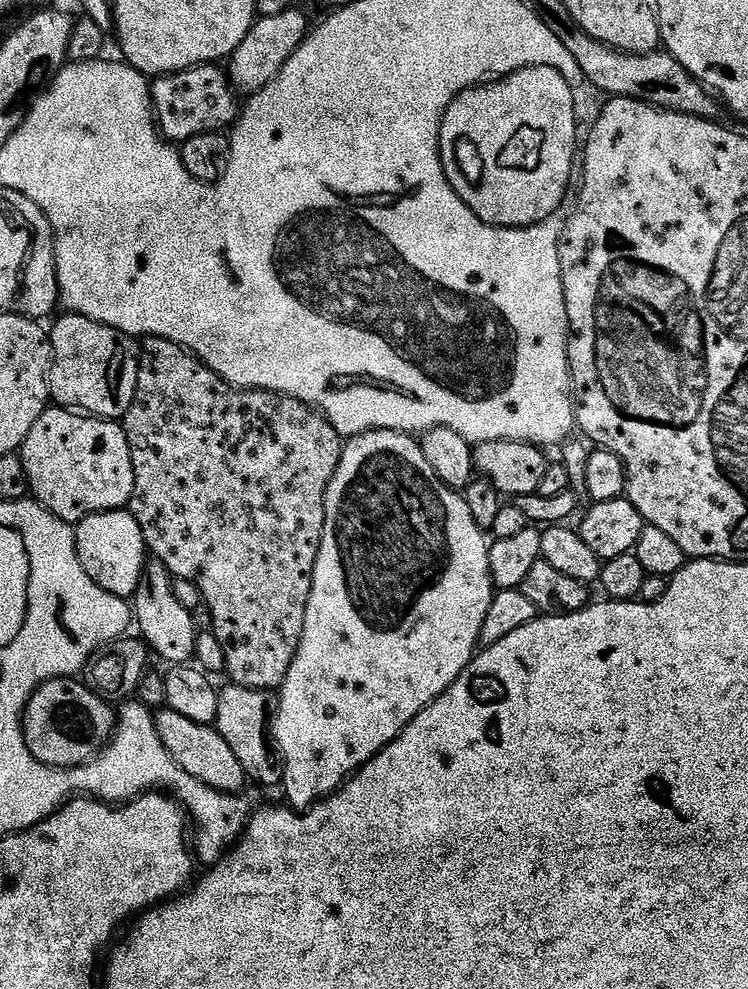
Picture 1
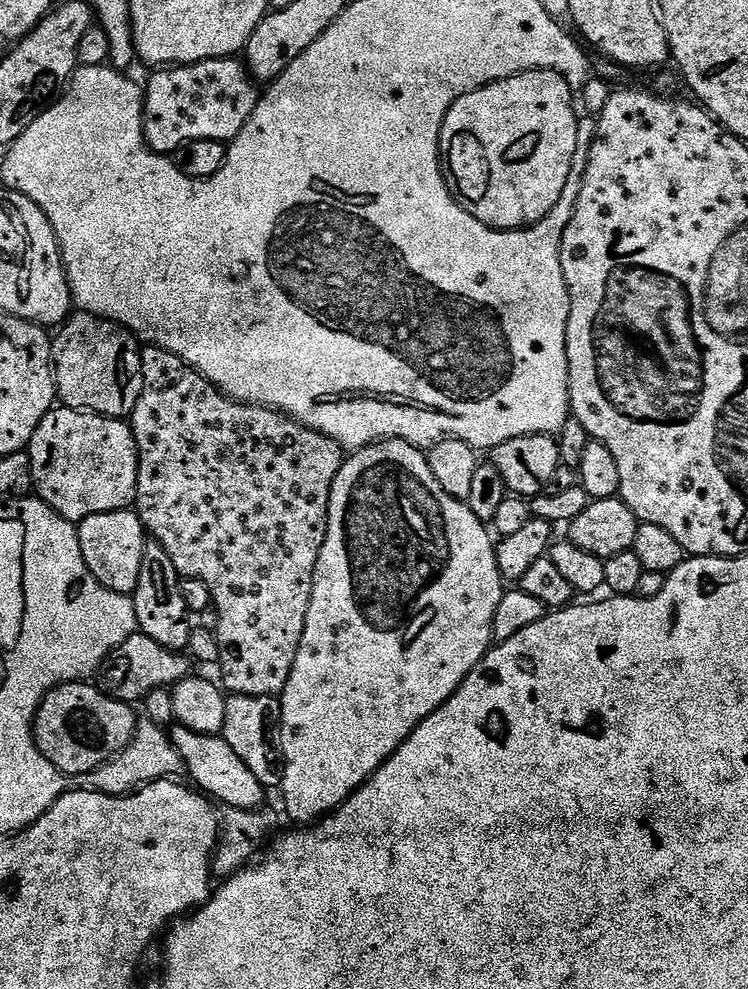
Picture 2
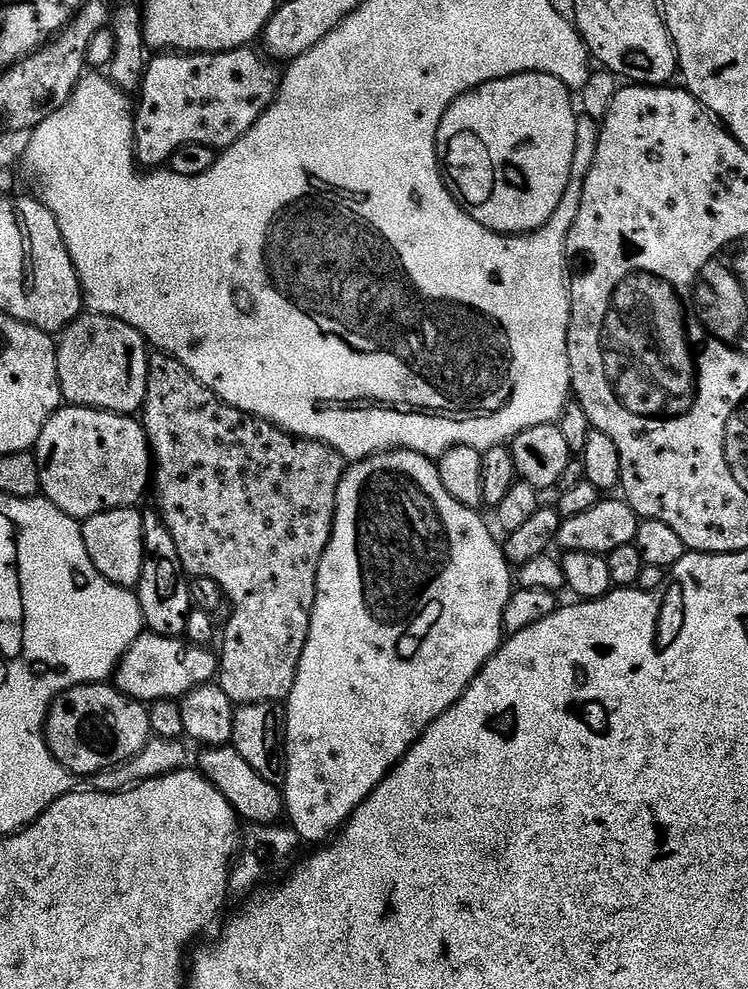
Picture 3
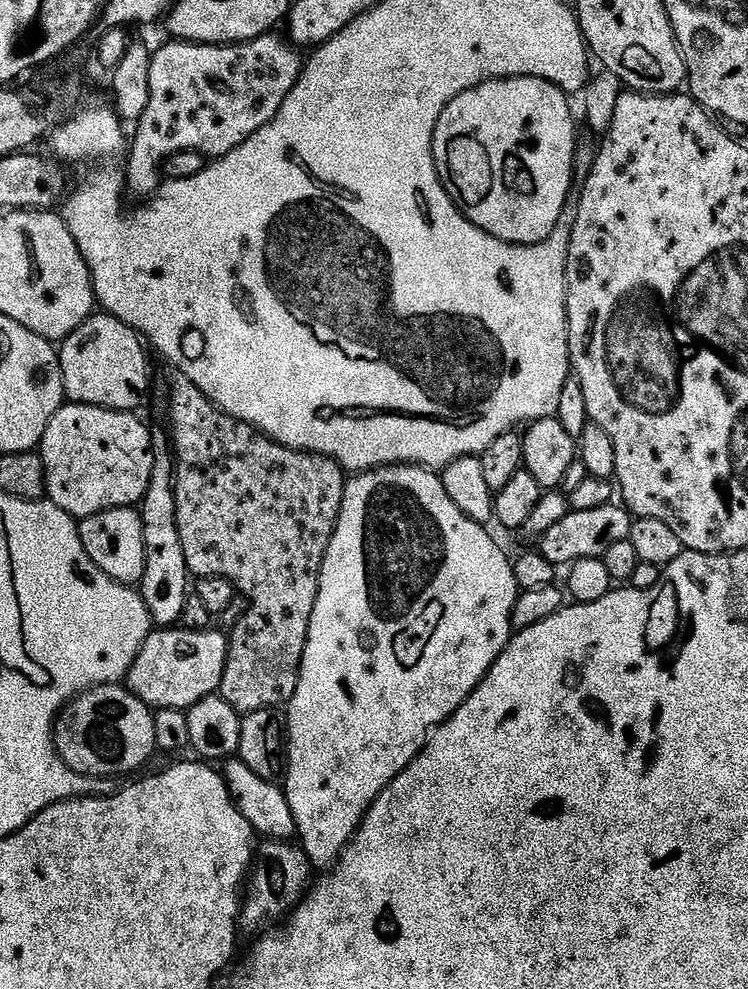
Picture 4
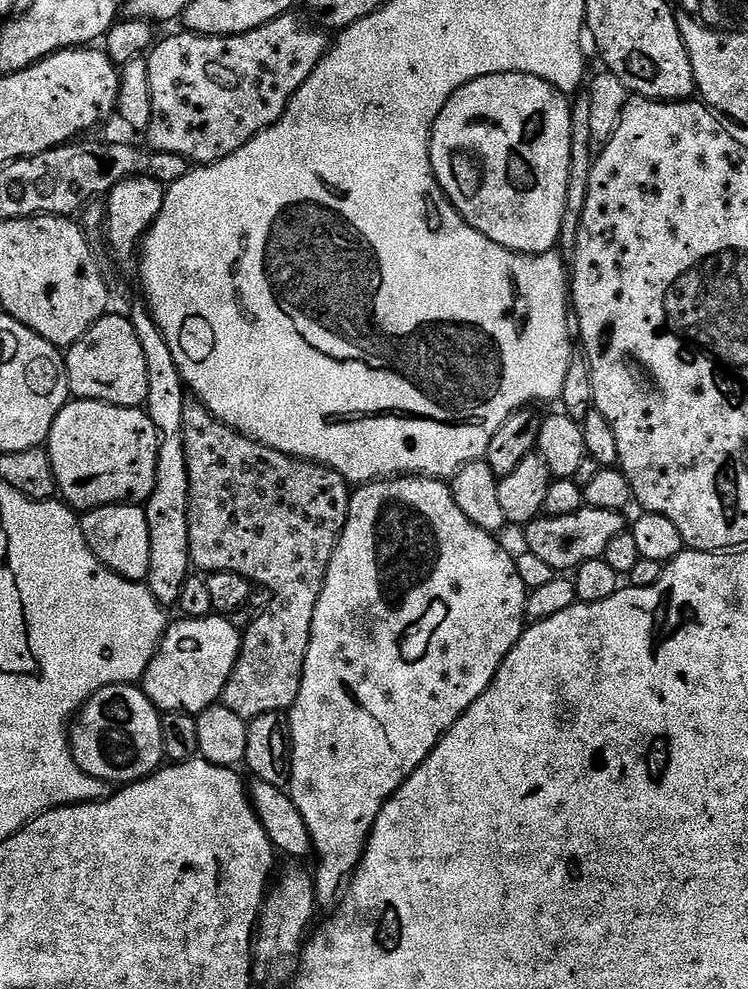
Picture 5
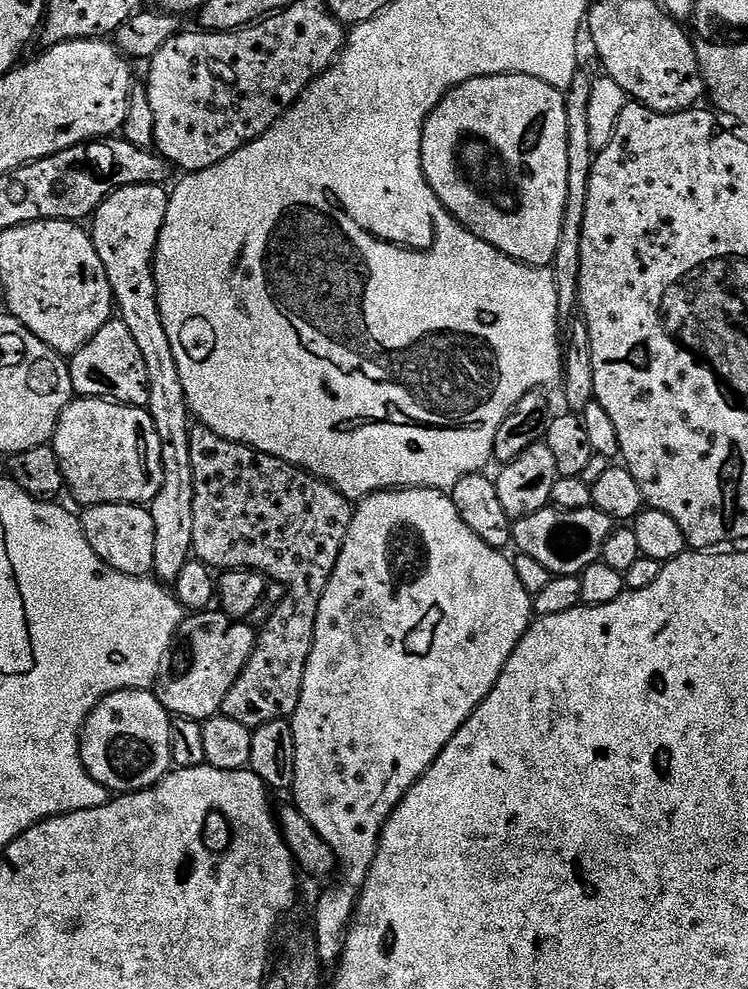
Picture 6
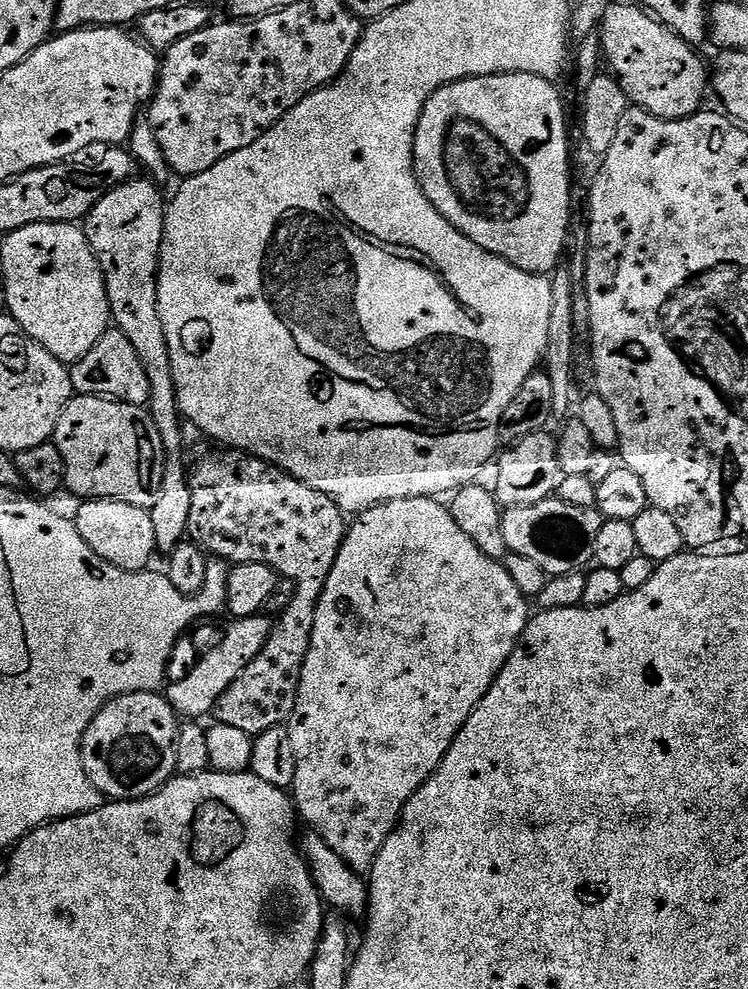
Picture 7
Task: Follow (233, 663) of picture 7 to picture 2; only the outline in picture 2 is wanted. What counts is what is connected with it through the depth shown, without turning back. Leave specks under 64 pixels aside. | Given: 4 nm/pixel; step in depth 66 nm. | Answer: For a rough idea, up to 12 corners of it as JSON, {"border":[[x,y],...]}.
{"border":[[134,634],[108,655],[102,688],[135,705],[190,674],[183,651]]}

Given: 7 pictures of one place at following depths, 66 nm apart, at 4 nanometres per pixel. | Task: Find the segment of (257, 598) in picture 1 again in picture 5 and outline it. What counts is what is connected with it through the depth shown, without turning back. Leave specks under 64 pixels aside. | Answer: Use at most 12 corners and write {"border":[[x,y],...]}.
{"border":[[184,405],[192,568],[273,600],[223,707],[287,713],[348,521],[337,472]]}

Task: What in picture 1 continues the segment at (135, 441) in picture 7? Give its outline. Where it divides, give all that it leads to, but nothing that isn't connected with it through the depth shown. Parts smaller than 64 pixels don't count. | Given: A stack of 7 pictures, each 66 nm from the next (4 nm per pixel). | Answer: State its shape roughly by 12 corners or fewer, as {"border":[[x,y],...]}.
{"border":[[49,406],[18,455],[75,526],[132,503],[123,427]]}

